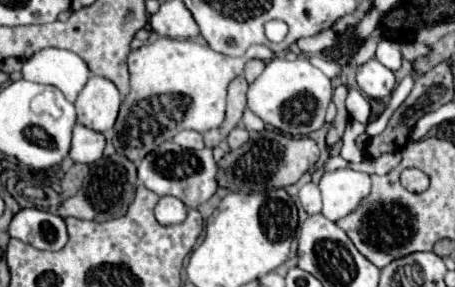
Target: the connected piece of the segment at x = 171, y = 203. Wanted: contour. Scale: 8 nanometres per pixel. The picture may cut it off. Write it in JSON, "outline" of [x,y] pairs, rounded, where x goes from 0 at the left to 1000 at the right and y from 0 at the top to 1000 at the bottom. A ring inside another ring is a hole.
{"outline":[[[354,686],[341,721],[341,763],[354,784],[385,784],[411,756],[411,721],[389,686]]]}

